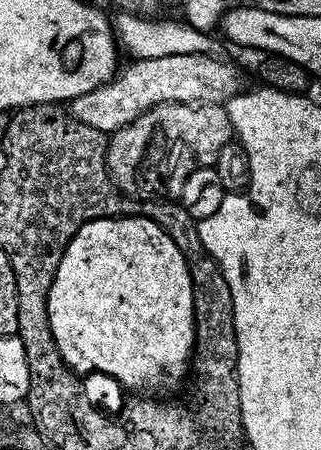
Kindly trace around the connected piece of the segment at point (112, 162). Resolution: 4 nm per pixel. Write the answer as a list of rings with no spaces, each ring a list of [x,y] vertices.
[[[164,102],[108,135],[105,166],[109,169],[109,179],[114,186],[128,198],[136,198],[139,202],[151,202],[156,198],[173,200],[180,195],[184,182],[196,169],[212,167],[216,163],[220,150],[233,137],[233,126],[224,105],[216,102]]]

